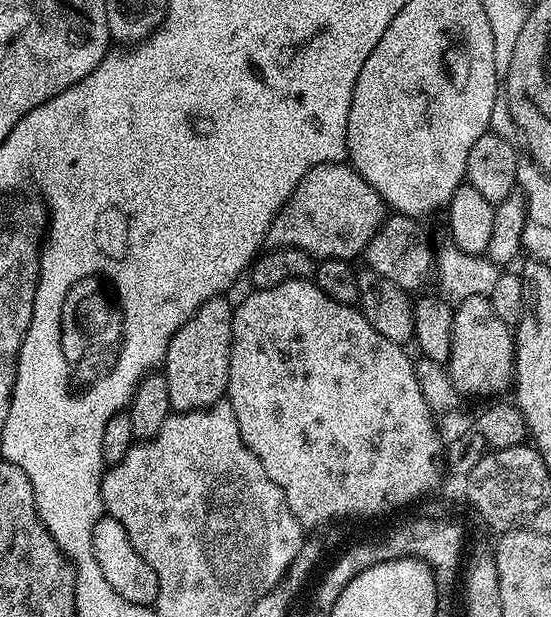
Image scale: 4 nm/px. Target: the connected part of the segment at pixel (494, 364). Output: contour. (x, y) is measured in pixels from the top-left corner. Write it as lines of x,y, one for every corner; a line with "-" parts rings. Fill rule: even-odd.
486,296
458,301
453,318
453,342
445,365
455,389
479,396
482,392
503,392
512,387
515,374
515,338
512,329
497,314

